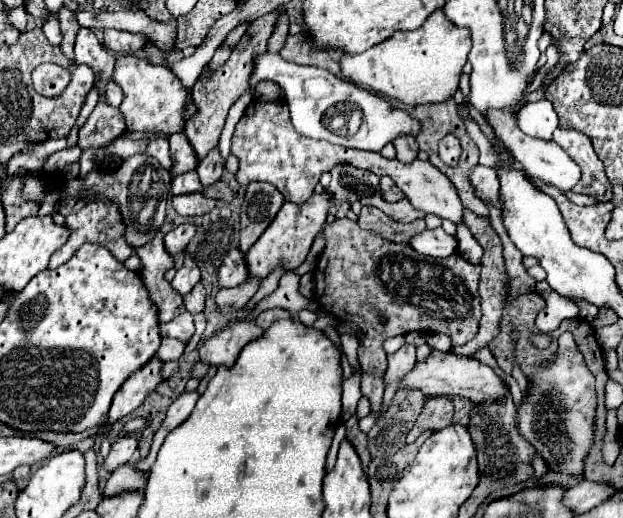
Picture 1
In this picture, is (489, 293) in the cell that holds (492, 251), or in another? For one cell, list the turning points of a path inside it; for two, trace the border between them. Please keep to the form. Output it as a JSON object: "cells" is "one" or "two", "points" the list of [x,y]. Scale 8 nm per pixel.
{"cells":"one","points":[[494,275]]}

